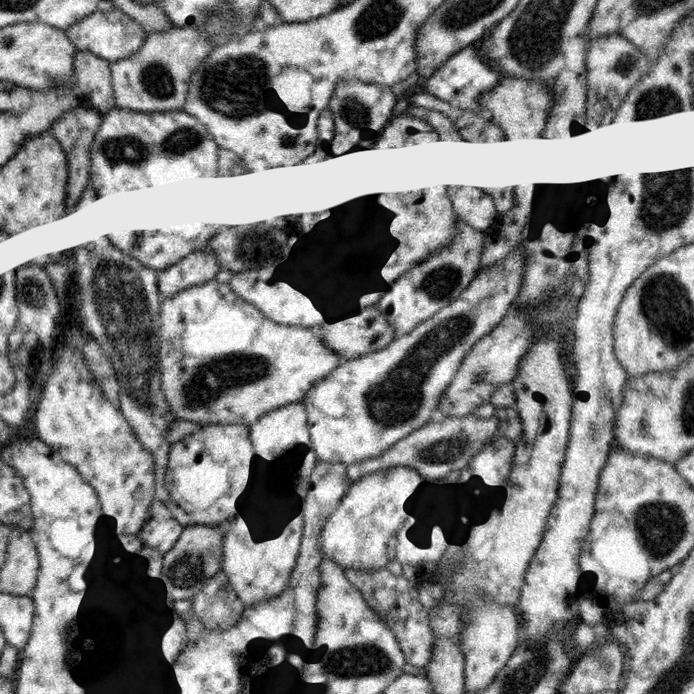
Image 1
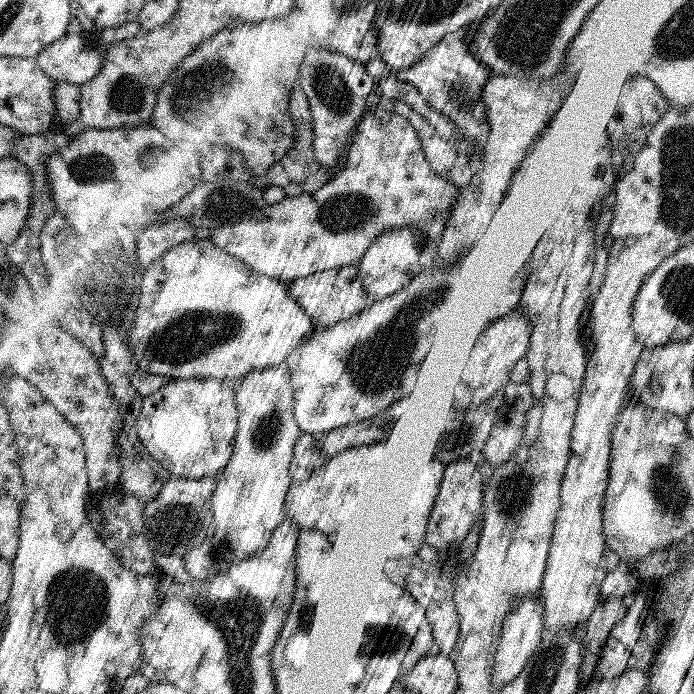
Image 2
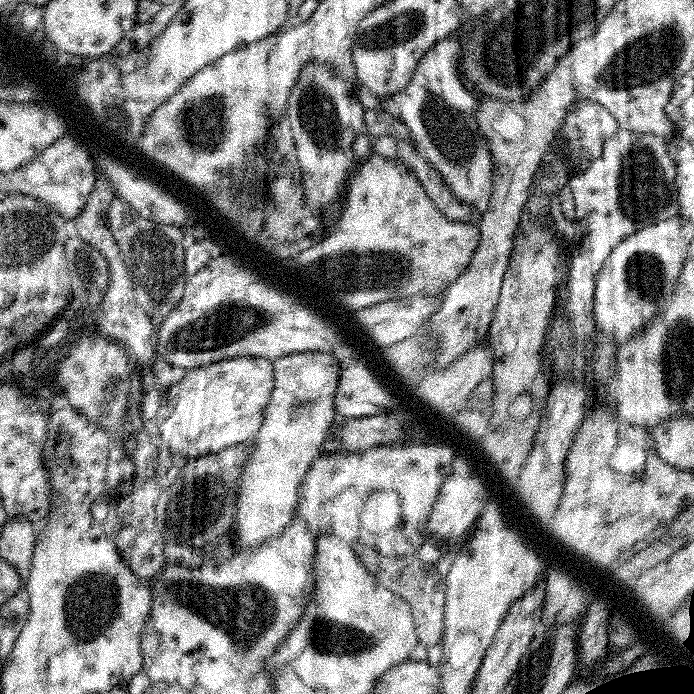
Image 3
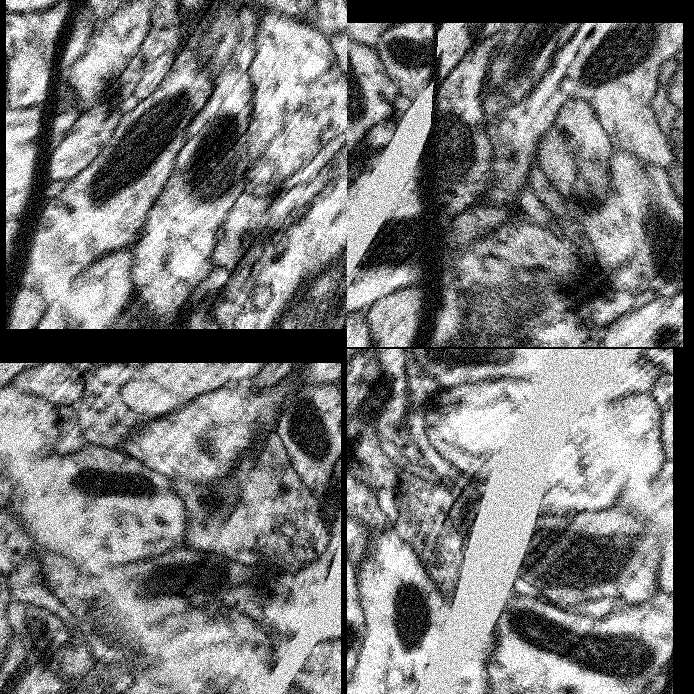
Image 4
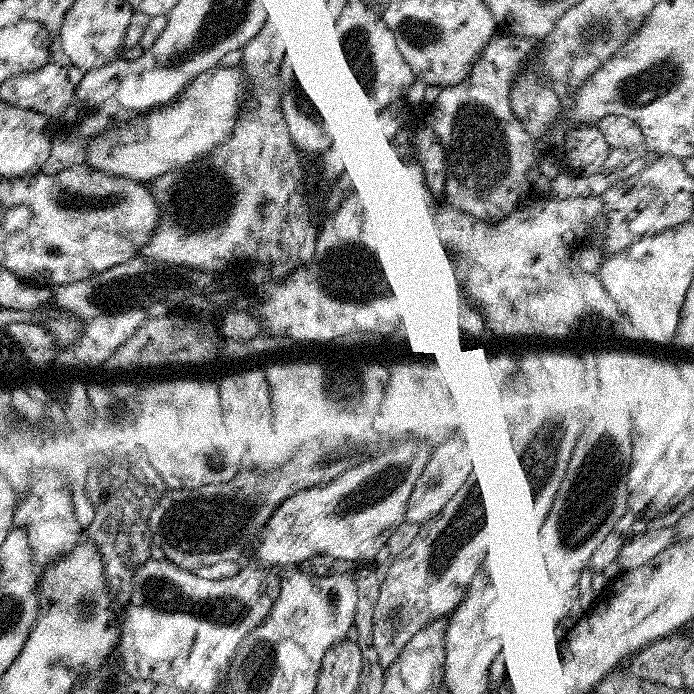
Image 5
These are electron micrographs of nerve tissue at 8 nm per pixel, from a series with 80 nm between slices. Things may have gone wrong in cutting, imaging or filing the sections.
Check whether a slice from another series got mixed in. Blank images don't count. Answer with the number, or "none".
none

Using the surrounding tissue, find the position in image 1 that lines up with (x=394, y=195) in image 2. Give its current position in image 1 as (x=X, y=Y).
(x=416, y=244)

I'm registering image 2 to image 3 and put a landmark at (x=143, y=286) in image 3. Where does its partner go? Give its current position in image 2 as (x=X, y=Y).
(x=85, y=287)

